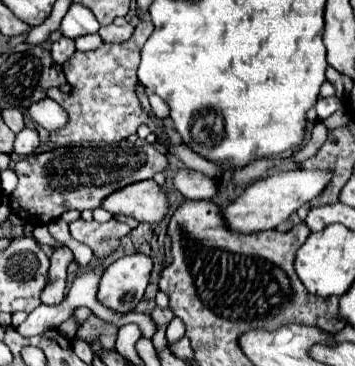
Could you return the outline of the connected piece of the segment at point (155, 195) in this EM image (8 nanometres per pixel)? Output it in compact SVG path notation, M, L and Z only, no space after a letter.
M143 180L125 186L115 194L109 194L109 198L103 200L103 208L115 216L123 214L139 222L155 224L165 218L169 210L169 200L155 180Z

